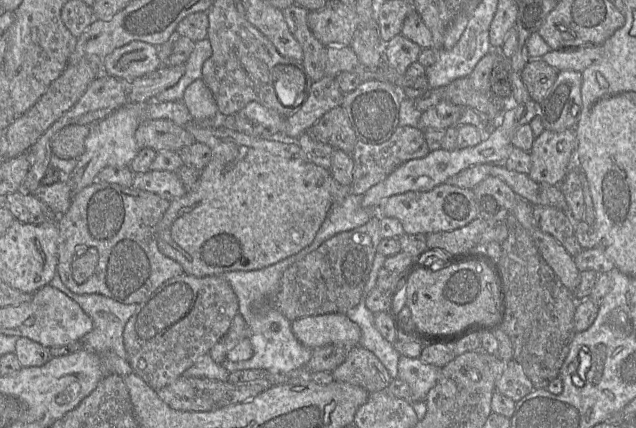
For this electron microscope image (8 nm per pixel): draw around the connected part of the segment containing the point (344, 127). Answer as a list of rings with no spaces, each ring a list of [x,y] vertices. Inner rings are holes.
[[[341,106],[325,113],[308,132],[315,140],[352,156],[357,139]]]

